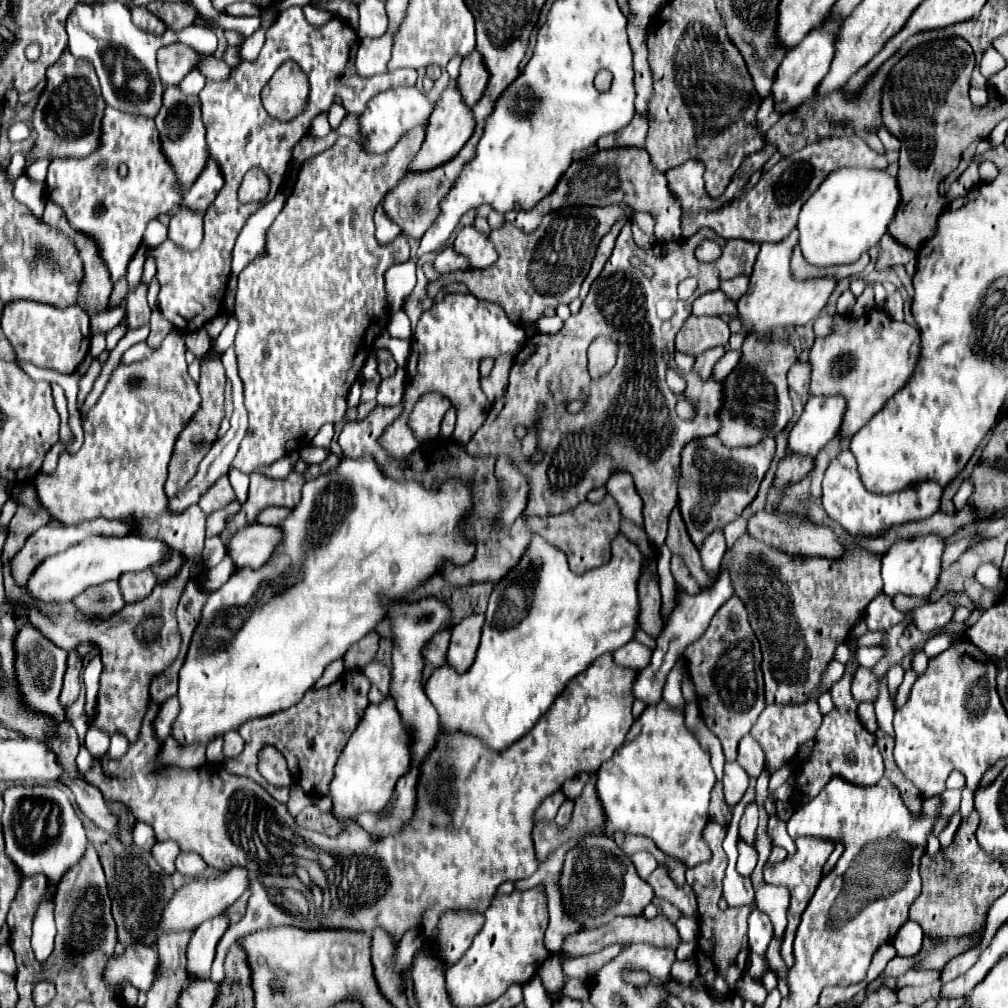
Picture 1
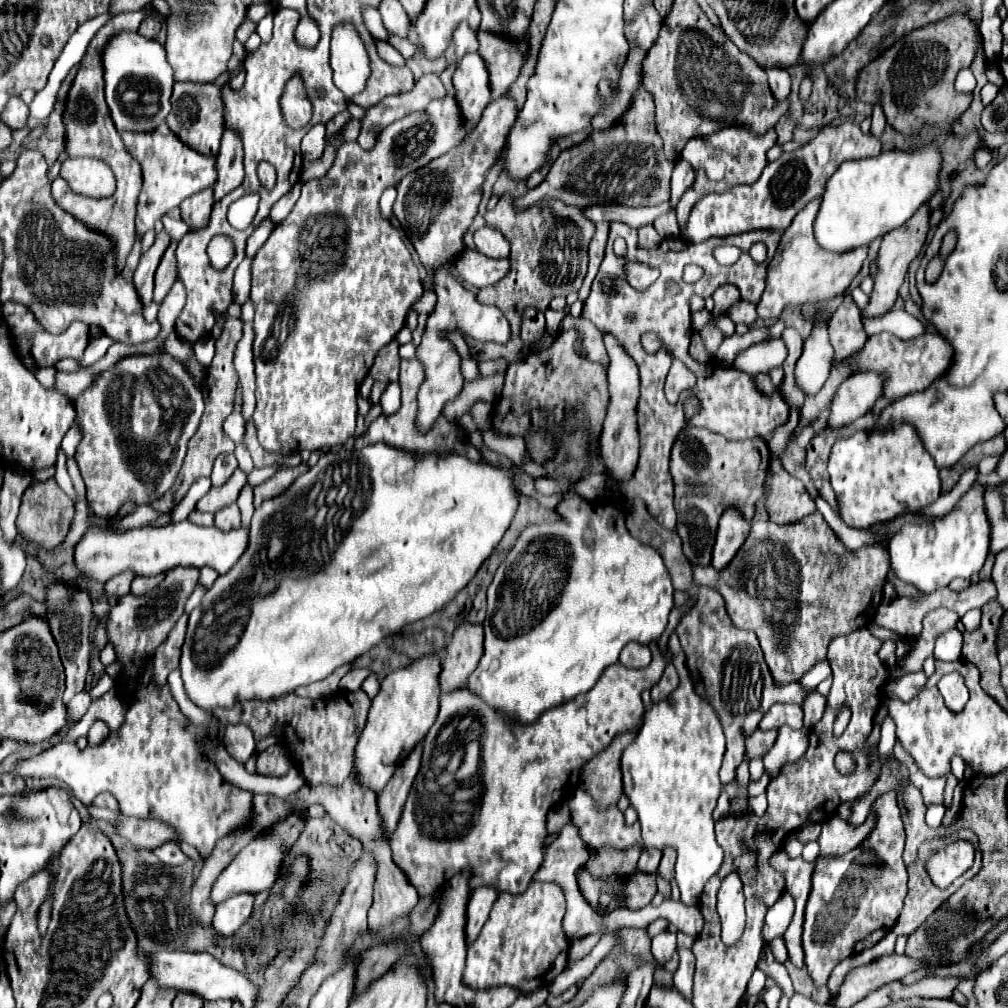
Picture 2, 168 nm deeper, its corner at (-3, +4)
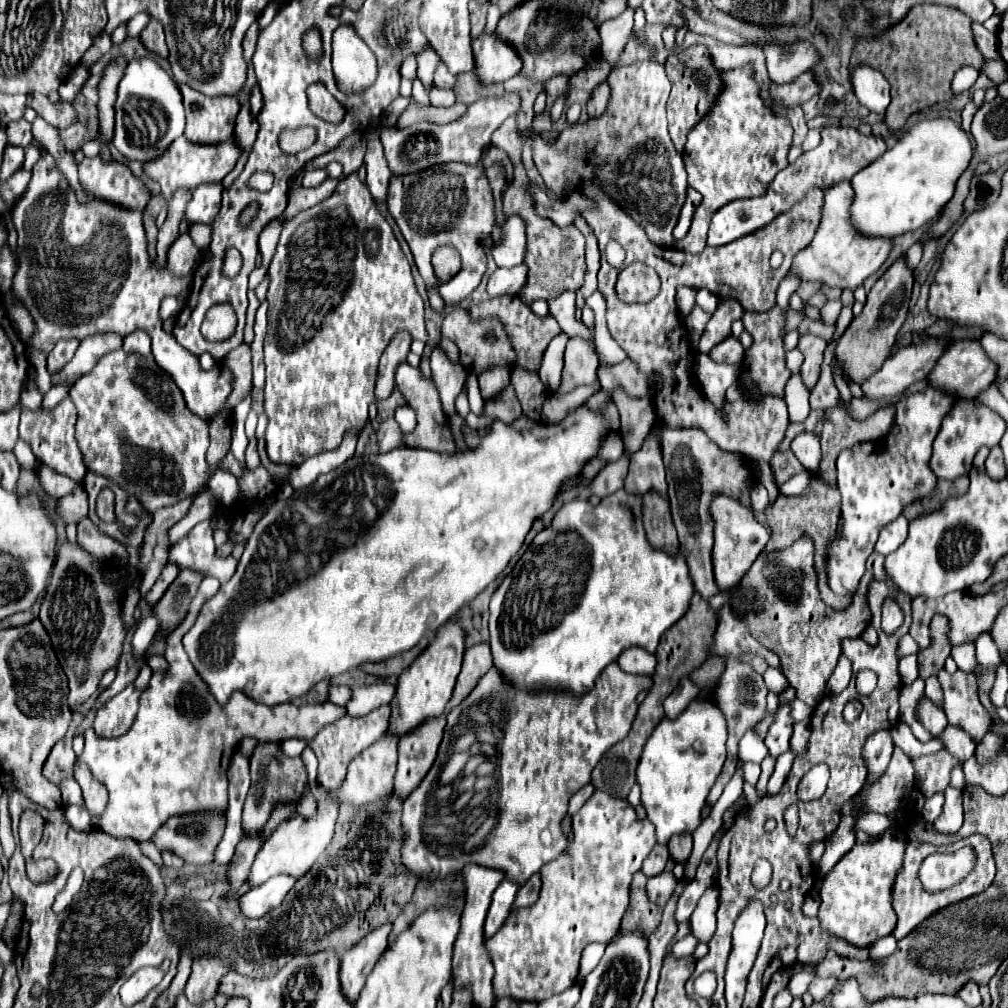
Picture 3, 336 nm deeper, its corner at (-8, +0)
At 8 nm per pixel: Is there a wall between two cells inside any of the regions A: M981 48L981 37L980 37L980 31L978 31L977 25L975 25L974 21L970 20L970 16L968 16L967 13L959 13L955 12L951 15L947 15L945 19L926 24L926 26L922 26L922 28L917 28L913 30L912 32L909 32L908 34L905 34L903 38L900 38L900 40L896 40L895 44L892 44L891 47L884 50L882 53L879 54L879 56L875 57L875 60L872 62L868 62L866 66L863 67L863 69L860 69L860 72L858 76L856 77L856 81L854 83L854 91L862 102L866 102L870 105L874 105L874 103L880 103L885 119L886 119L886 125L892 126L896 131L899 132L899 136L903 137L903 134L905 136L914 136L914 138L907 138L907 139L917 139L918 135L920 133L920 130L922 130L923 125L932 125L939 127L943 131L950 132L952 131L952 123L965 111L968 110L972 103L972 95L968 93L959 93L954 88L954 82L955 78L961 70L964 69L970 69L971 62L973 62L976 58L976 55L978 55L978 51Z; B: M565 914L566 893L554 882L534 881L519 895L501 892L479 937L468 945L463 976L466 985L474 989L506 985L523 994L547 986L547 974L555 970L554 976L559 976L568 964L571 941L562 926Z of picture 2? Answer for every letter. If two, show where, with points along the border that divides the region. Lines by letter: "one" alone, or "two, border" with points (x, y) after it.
A: one
B: one

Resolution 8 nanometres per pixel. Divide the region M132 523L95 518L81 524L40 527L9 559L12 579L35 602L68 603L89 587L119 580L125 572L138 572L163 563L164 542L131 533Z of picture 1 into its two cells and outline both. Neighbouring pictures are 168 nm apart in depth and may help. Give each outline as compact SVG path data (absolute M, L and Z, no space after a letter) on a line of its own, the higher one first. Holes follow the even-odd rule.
M101 517L81 524L65 525L59 528L50 528L48 525L40 527L39 530L35 531L35 533L31 534L31 536L25 540L16 555L9 559L12 579L16 584L24 588L33 569L36 568L36 565L41 564L41 561L48 558L48 556L63 552L69 546L84 541L84 539L87 539L90 535L127 535L131 533L131 527L132 523L129 521L108 520Z
M129 533L124 536L90 535L84 541L69 546L63 552L48 556L36 565L26 581L24 590L35 602L68 603L89 587L109 580L119 580L125 572L138 572L163 563L164 542L140 538Z

